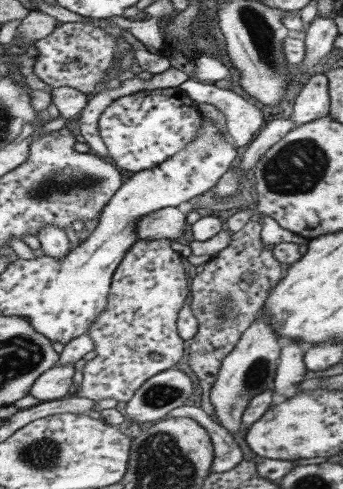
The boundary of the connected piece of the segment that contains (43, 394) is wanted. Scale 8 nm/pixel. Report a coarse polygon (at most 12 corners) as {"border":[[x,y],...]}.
{"border":[[55,364],[33,380],[29,394],[40,402],[59,399],[74,367]]}

